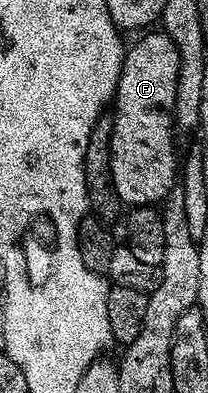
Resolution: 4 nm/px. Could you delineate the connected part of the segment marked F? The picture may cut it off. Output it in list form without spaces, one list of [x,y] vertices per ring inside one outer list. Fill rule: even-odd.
[[[150,30],[139,35],[134,45],[125,49],[122,70],[118,74],[118,91],[112,101],[112,178],[126,206],[158,206],[175,187],[178,176],[178,152],[174,149],[176,125],[174,122],[174,95],[180,74],[180,54],[176,42],[161,30]]]

